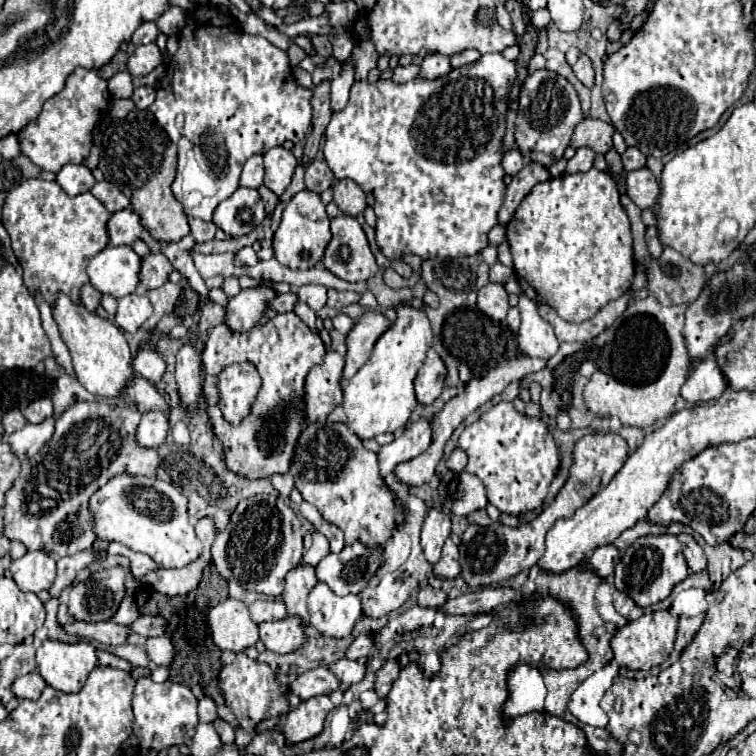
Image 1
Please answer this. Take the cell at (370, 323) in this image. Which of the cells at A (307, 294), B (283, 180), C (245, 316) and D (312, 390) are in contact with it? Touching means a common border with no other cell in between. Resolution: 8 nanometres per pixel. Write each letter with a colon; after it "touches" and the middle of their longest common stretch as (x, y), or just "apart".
A: apart
B: apart
C: apart
D: touches (343, 367)

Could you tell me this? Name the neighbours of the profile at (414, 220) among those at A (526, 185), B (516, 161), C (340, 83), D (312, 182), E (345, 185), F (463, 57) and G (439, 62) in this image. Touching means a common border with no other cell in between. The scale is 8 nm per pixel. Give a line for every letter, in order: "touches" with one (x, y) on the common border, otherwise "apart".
A: touches (501, 205)
B: touches (501, 163)
C: touches (348, 98)
D: touches (330, 169)
E: touches (355, 182)
F: touches (468, 62)
G: touches (435, 78)

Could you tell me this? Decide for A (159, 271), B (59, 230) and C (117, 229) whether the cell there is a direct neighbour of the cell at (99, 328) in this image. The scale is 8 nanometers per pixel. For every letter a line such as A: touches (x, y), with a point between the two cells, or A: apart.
A: apart
B: touches (65, 294)
C: apart

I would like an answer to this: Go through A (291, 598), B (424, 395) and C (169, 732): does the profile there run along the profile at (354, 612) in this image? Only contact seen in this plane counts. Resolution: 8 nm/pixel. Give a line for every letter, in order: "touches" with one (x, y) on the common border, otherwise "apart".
A: touches (307, 604)
B: apart
C: apart

